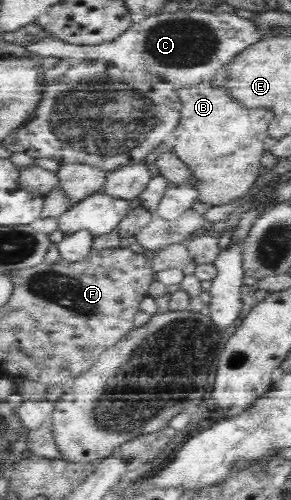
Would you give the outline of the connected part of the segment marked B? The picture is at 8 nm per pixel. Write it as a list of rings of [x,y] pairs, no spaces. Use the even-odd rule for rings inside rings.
[[[200,83],[189,87],[177,87],[179,99],[182,101],[181,119],[169,142],[173,151],[188,165],[191,176],[183,184],[190,185],[198,191],[198,202],[218,206],[226,204],[247,194],[258,180],[260,158],[269,148],[268,122],[274,118],[270,110],[246,110],[234,104],[223,87],[212,87],[208,83]]]

